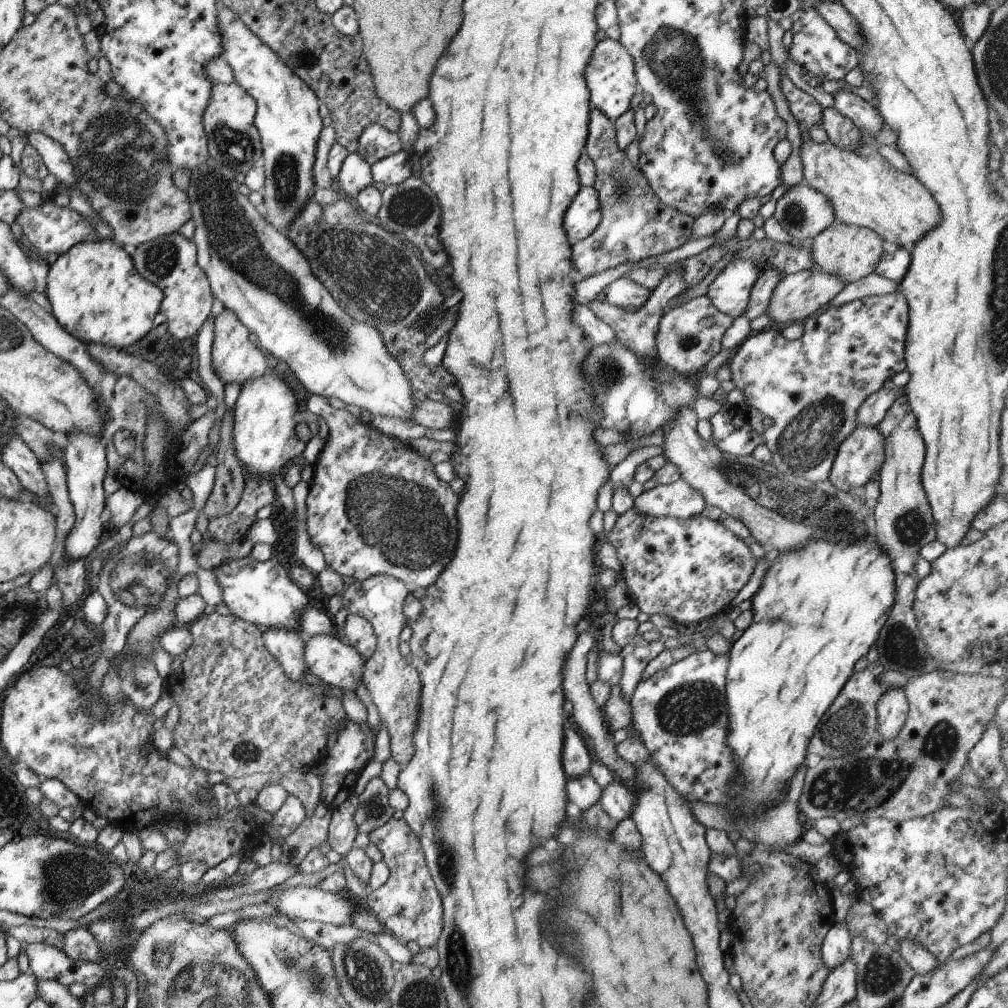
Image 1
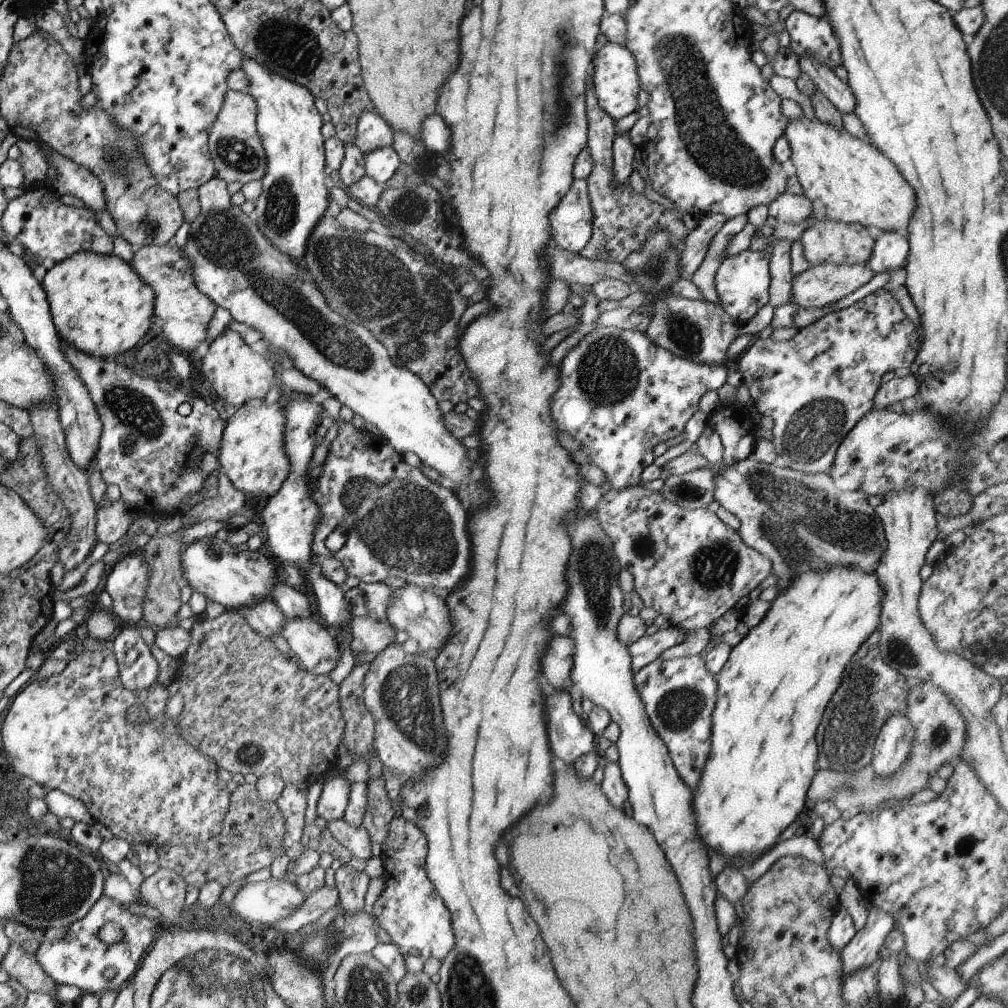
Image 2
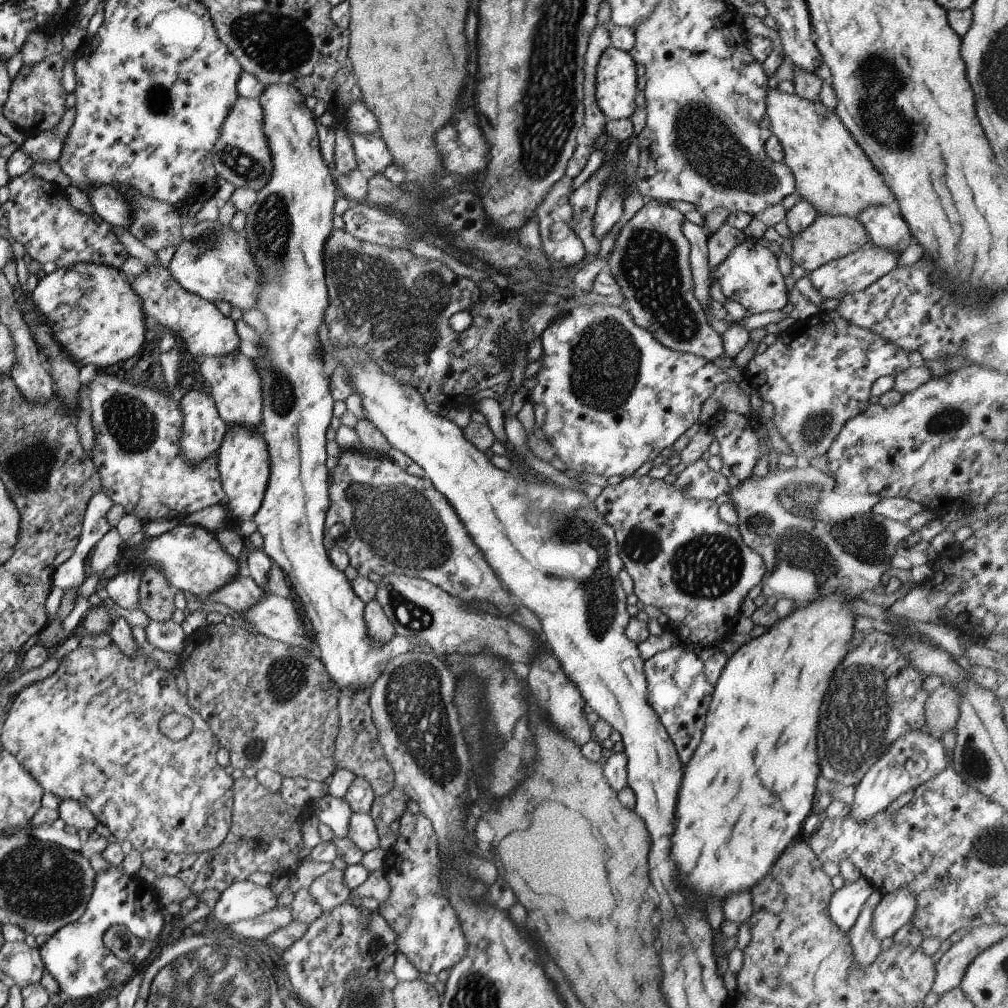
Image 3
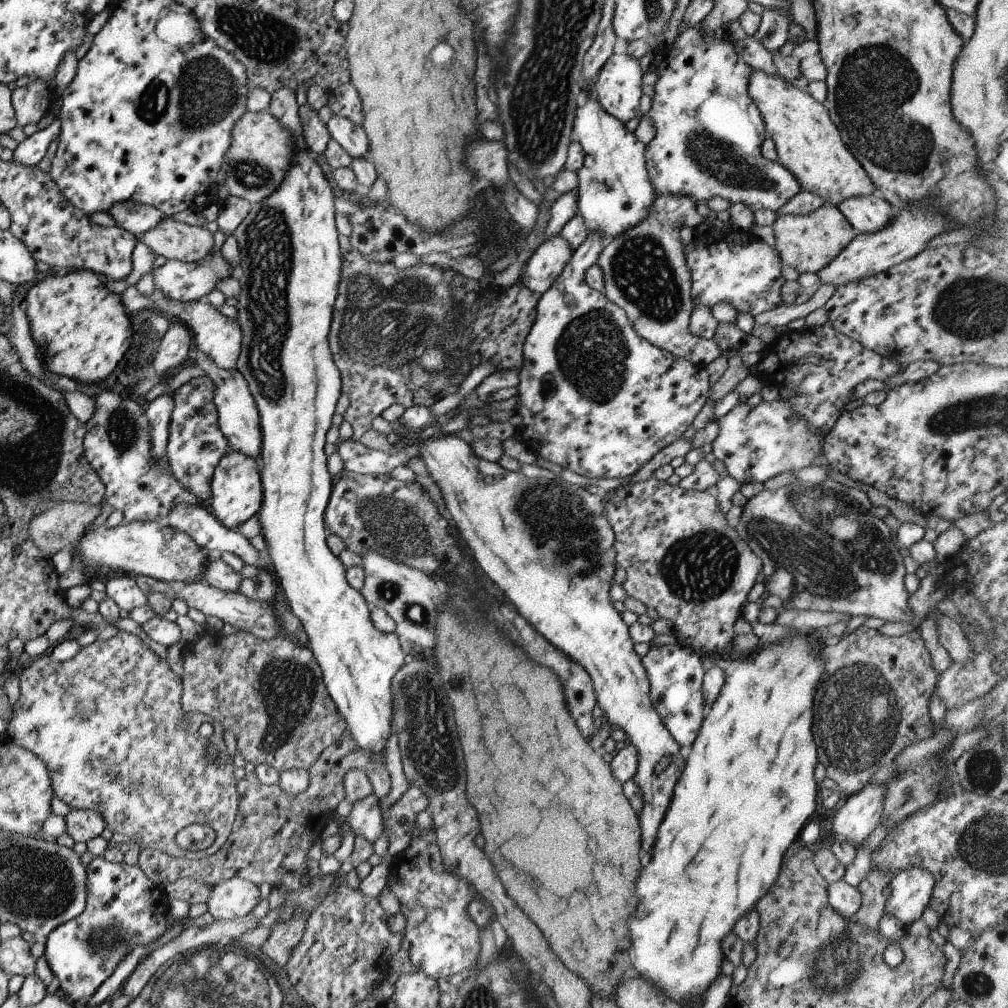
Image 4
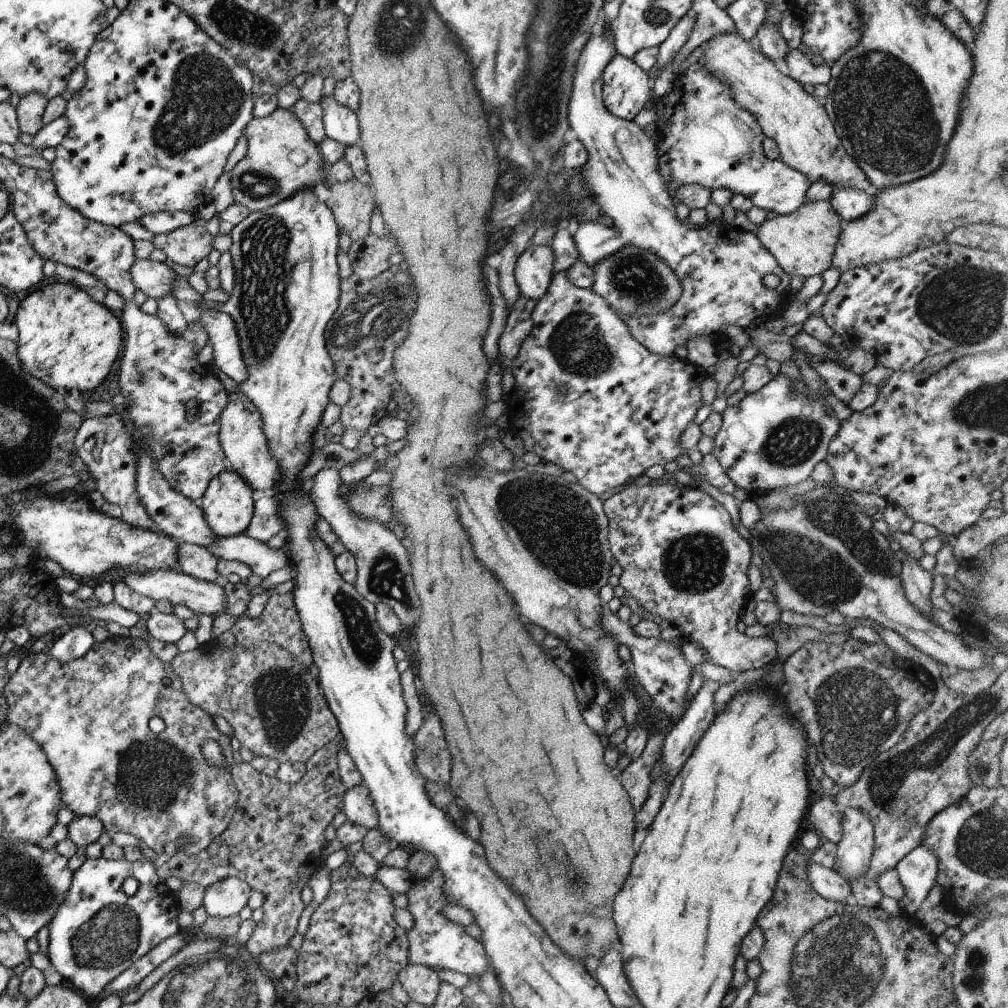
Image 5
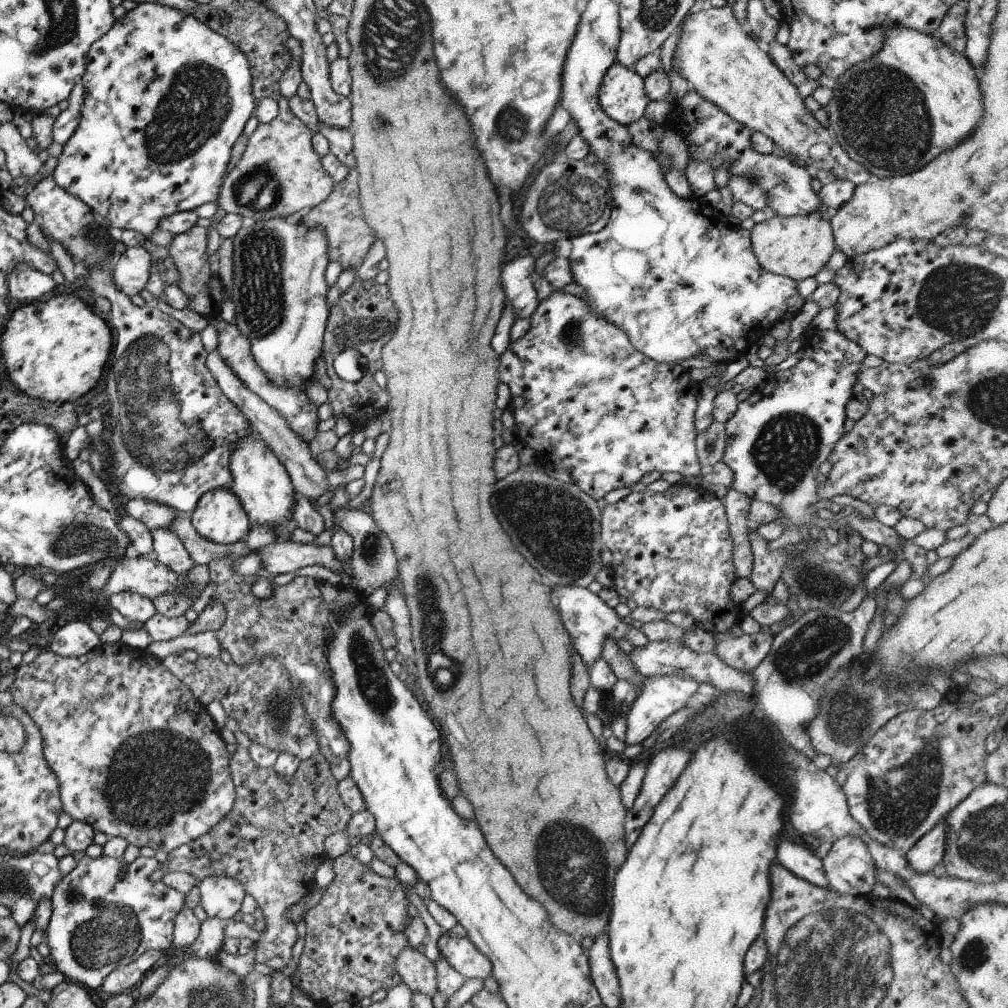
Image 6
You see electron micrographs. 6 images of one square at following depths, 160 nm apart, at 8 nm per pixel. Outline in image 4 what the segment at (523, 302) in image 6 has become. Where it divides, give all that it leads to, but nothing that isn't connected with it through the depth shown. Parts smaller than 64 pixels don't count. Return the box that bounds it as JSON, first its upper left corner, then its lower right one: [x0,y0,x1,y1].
[519,232,572,294]

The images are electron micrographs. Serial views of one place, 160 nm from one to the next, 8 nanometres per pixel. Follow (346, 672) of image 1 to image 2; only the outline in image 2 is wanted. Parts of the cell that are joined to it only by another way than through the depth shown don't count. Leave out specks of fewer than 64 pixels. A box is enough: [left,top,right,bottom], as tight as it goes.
[279,617,340,676]

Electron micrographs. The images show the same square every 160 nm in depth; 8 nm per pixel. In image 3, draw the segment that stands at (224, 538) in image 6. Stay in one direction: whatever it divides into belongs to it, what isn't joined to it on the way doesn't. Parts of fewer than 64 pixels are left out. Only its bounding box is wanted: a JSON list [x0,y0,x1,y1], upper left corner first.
[216,426,269,522]

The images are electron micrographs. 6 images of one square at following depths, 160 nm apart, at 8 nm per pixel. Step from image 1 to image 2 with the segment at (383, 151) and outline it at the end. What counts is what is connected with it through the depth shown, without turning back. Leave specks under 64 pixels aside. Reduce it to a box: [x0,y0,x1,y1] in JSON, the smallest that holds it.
[353,110,392,155]

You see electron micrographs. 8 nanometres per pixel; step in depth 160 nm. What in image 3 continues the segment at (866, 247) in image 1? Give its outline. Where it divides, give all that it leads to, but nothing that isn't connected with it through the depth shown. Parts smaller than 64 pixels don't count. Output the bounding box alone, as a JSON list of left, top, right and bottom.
[791,214,868,273]

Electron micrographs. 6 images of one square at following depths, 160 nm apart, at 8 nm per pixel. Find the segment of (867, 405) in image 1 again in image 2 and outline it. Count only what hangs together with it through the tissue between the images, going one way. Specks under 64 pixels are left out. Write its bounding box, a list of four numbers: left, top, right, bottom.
[873,373,919,409]

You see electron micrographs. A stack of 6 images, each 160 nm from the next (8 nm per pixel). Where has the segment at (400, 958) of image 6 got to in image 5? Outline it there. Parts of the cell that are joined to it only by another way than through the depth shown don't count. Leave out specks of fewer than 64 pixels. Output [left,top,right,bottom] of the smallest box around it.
[396,963,440,1006]

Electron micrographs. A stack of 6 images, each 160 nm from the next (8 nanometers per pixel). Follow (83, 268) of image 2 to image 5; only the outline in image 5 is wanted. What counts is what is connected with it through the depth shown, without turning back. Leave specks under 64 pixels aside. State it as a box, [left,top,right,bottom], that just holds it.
[13,282,123,393]

